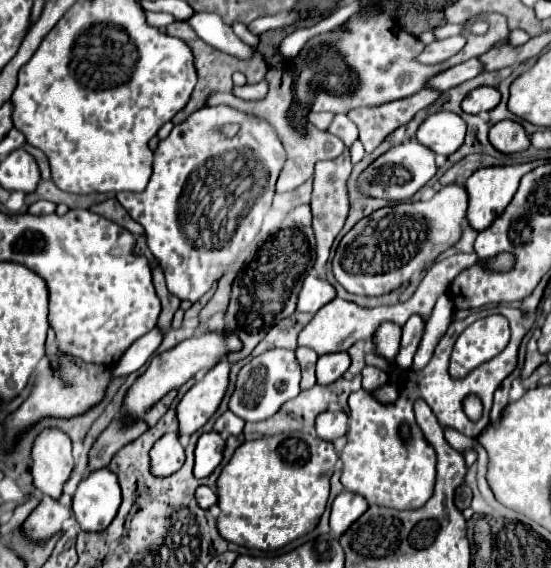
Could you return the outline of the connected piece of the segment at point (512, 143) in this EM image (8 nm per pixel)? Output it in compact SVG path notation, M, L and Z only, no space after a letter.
M515 121L495 123L489 131L489 141L501 153L519 153L529 147L529 139L523 127Z

